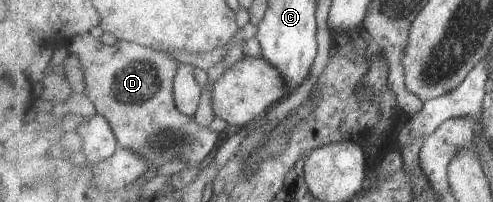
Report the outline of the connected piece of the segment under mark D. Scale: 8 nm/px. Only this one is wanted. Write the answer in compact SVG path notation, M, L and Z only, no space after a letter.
M88 32L76 35L62 48L63 53L79 56L85 74L85 95L94 105L96 114L103 115L111 125L119 146L131 148L131 152L145 158L152 172L171 160L183 162L185 168L204 166L220 146L219 132L211 128L204 129L197 125L194 117L179 112L178 105L175 104L174 80L181 64L170 54L129 41L117 40L111 46L103 45L99 37L92 37Z

